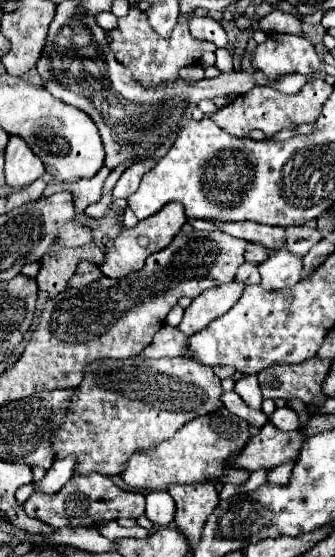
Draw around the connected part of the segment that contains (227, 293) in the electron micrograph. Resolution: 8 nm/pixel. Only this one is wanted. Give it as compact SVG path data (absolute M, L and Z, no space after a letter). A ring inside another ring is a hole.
M231 280L227 284L221 284L217 288L199 294L185 310L185 316L177 328L187 336L203 330L211 320L223 316L241 298L243 288L245 284Z

